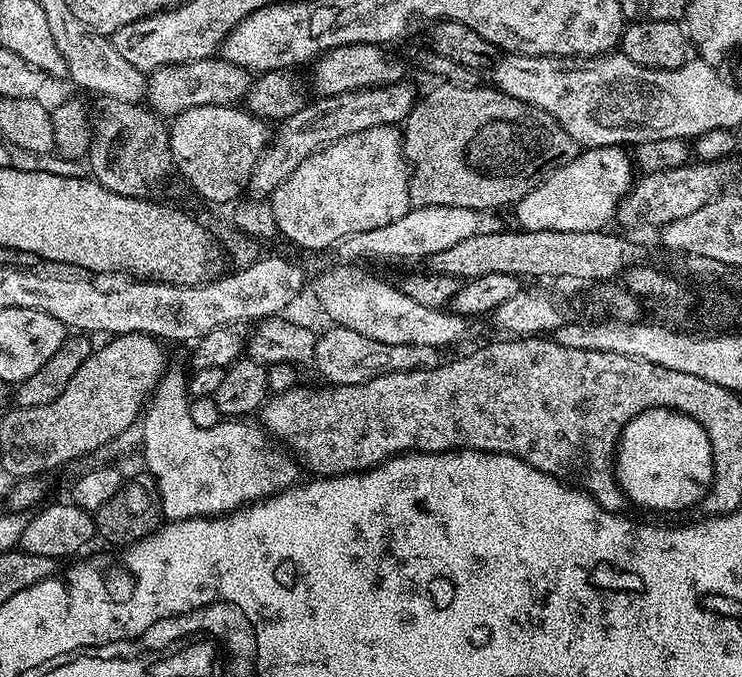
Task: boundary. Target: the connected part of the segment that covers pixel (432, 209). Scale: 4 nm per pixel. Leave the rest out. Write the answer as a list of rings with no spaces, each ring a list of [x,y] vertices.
[[[412,206],[402,218],[394,222],[386,222],[386,226],[374,226],[374,230],[366,230],[358,234],[350,234],[335,244],[337,261],[364,262],[368,260],[388,260],[399,257],[402,260],[420,260],[438,254],[442,250],[450,250],[462,238],[474,238],[474,234],[490,234],[497,231],[498,224],[491,211],[483,208],[463,208],[462,206]]]

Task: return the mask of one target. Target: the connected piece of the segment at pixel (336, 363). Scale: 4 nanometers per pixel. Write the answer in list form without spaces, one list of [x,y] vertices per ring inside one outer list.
[[[328,326],[316,337],[316,354],[314,365],[325,376],[329,385],[361,384],[383,372],[405,372],[415,368],[434,368],[441,363],[442,356],[437,349],[422,345],[384,345],[368,338],[366,334],[358,334],[355,330]]]

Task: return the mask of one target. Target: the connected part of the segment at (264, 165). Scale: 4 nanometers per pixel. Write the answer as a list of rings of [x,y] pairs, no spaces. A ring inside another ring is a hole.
[[[406,82],[388,84],[386,87],[360,89],[342,94],[319,97],[318,101],[305,103],[302,110],[296,111],[277,125],[271,142],[264,148],[255,163],[247,191],[251,199],[262,202],[269,199],[273,190],[282,181],[288,180],[290,174],[297,169],[307,157],[318,151],[323,151],[334,141],[350,134],[380,125],[395,125],[403,123],[416,101],[416,93]]]

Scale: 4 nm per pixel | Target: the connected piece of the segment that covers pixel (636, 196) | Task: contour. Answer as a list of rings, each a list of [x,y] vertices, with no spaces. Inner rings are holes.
[[[689,162],[674,170],[658,170],[641,175],[616,208],[615,223],[620,223],[624,228],[640,228],[643,224],[663,226],[674,222],[674,218],[694,214],[694,210],[721,195],[724,166],[720,162]]]

